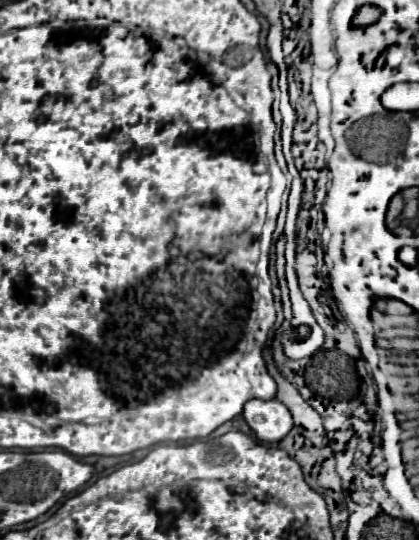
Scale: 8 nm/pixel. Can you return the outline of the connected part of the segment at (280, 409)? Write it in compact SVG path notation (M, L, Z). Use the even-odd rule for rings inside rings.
M250 399L244 405L244 419L256 437L264 443L282 441L292 429L292 415L284 403L278 399Z

